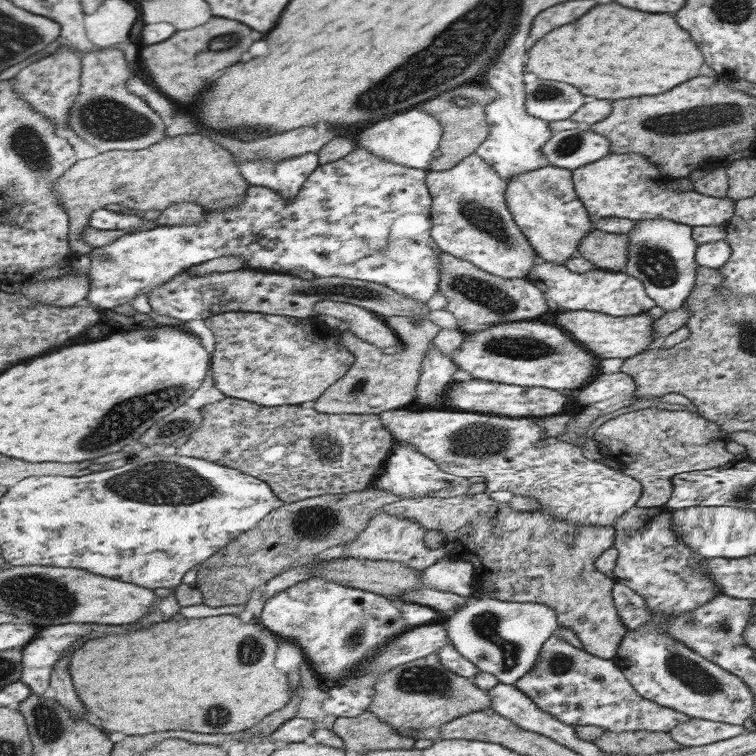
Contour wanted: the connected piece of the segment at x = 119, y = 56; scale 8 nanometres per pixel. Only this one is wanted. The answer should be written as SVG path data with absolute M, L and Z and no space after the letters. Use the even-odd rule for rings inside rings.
M103 48L81 56L81 90L78 101L70 113L70 128L83 141L107 150L143 150L166 136L167 126L163 118L153 112L151 106L133 92L127 90L127 80L137 75L137 70L125 60L125 52L119 48Z

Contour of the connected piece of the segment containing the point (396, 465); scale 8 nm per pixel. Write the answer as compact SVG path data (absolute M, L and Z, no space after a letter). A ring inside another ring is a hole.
M411 443L395 445L390 450L387 462L386 465L383 465L383 474L379 475L379 479L371 481L371 488L386 490L394 495L404 496L405 498L411 499L431 491L458 485L463 481L461 477L439 470L439 467L431 459L421 454Z

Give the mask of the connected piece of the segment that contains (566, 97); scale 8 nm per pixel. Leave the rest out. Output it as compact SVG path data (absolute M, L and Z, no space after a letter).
M537 79L527 83L526 93L527 114L547 123L568 119L585 102L585 96L581 96L577 88L553 80Z

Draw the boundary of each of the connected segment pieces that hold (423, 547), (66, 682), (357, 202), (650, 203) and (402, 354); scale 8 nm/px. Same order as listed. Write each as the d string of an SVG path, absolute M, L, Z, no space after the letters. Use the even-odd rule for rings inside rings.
M379 510L377 514L363 528L361 534L357 534L355 540L347 542L343 545L343 557L353 557L353 559L367 560L385 560L391 562L399 562L403 566L408 566L413 570L422 571L424 568L435 564L450 557L447 552L448 547L442 547L431 550L431 546L427 546L427 542L423 542L424 532L423 526L419 526L413 518L399 518L398 516L389 516L385 511Z
M79 642L63 660L55 667L52 686L55 688L57 695L53 700L60 702L61 706L64 706L74 716L81 716L85 718L87 716L87 706L81 702L79 694L75 692L75 686L73 686L73 678L71 678L71 672L69 672L69 664L71 662L71 656L77 648L81 648L83 642Z
M355 147L349 154L346 154L339 160L328 162L327 164L318 164L317 168L307 176L299 192L293 198L283 198L278 192L264 186L248 185L243 200L239 205L234 205L228 209L207 210L205 218L199 224L182 224L181 226L158 225L149 232L127 233L110 245L93 248L89 253L92 260L89 272L91 290L87 300L100 310L115 308L115 306L121 306L121 304L128 304L137 294L149 295L158 286L168 283L171 279L177 277L178 274L189 271L191 267L203 264L207 260L224 256L241 256L245 261L244 268L251 270L263 270L266 272L271 270L273 273L287 273L290 275L295 274L297 270L308 270L315 277L357 279L383 285L407 298L425 303L438 291L440 269L439 264L437 264L435 250L425 244L427 238L429 238L429 224L432 221L429 220L429 206L432 206L432 202L429 200L429 188L425 188L425 183L425 172L423 170L411 169L407 168L407 166L383 160L367 152L364 148Z
M638 152L607 154L575 169L572 175L574 190L582 205L589 215L599 218L617 217L632 221L662 218L699 227L725 225L735 213L735 200L729 197L712 197L693 190L670 190L673 179L661 175L650 158Z
M389 316L383 318L400 340L403 349L395 354L383 354L381 349L365 339L361 340L351 331L343 331L338 338L348 351L354 354L354 364L349 373L331 385L321 397L309 405L313 410L325 414L379 414L387 410L404 408L415 398L422 358L430 348L431 340L440 329L428 318L405 318ZM359 398L363 404L359 404ZM373 410L373 412L357 412Z

